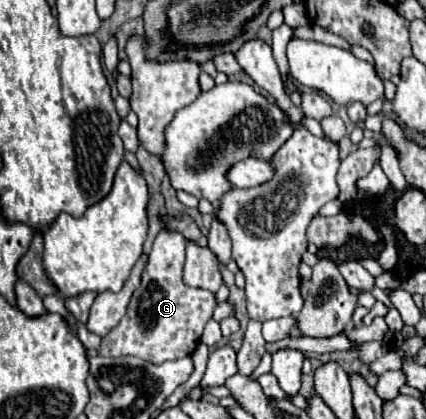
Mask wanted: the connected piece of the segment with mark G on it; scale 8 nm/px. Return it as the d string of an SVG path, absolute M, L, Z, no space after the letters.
M166 228L158 232L148 256L148 266L142 274L142 284L132 294L126 316L102 338L102 356L132 354L146 362L162 364L190 356L196 350L204 326L214 314L216 296L204 288L190 288L182 282L186 244L188 240L180 232L168 232Z

